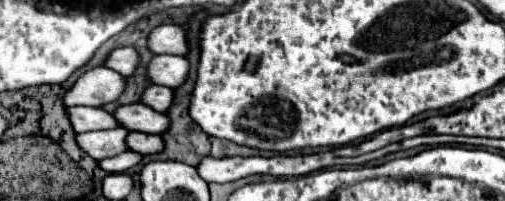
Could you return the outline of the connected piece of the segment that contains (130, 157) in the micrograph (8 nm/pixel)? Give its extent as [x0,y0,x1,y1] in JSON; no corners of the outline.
[98,150,142,172]

